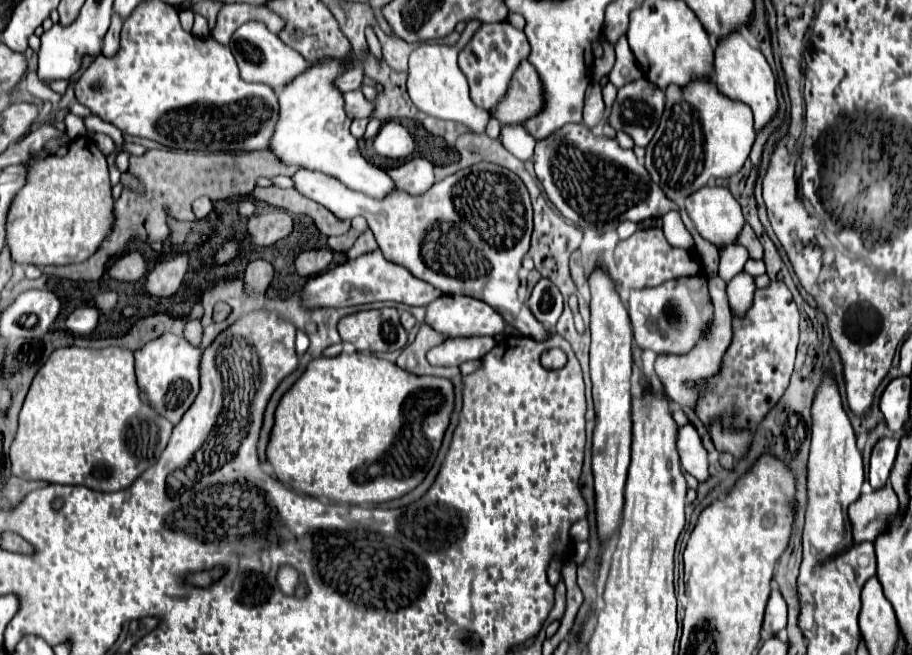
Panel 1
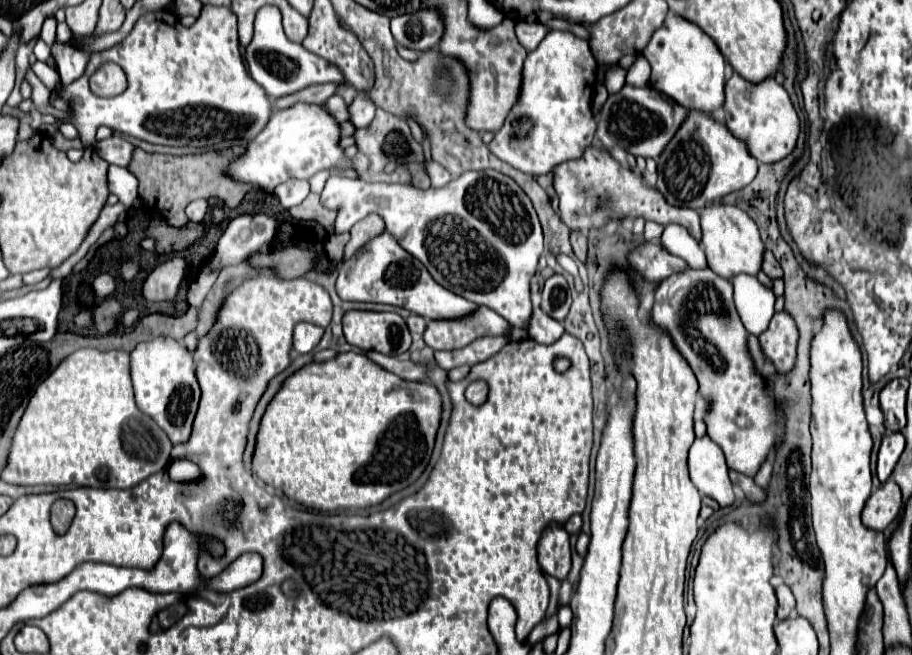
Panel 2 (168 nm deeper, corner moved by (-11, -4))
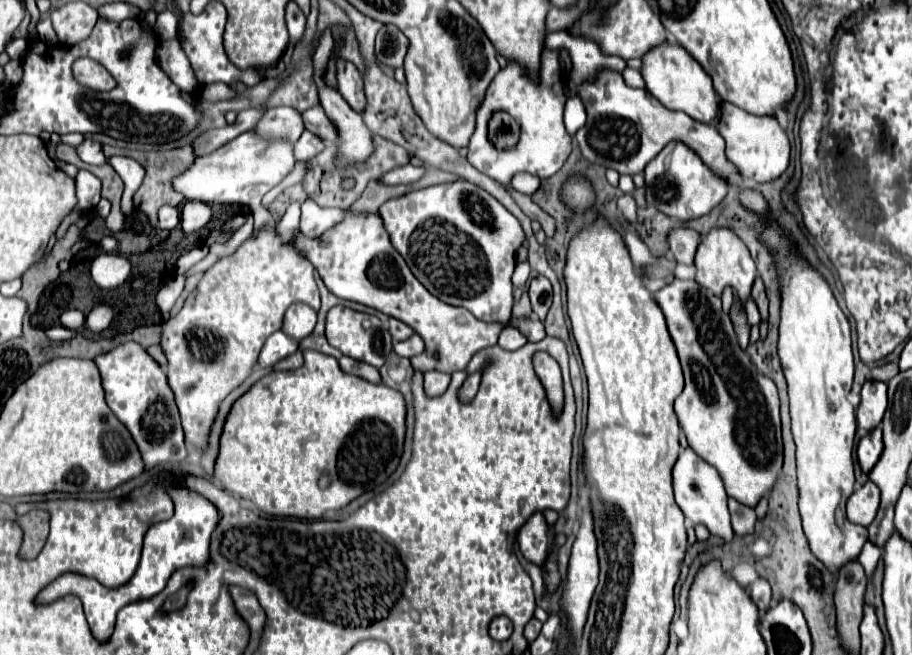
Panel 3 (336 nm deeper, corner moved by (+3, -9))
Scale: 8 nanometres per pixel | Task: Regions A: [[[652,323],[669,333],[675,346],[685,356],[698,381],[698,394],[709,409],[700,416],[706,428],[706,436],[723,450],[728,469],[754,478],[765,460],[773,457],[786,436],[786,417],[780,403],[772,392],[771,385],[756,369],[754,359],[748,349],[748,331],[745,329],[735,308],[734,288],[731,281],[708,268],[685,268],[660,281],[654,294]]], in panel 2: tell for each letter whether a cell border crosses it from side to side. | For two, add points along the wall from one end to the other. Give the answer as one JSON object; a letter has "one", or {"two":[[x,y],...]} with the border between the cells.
{"A":"one"}

